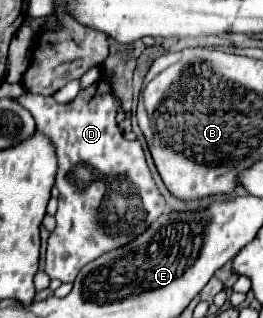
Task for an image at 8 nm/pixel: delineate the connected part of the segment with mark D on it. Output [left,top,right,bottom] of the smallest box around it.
[17,80,165,282]

